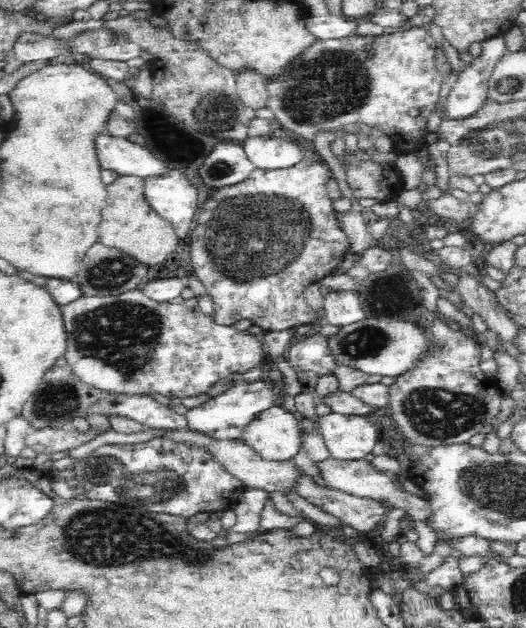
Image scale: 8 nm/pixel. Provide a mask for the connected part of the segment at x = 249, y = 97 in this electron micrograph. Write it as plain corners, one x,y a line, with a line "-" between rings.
242,70
237,77
237,93
240,100
254,110
268,108
267,79
254,70

